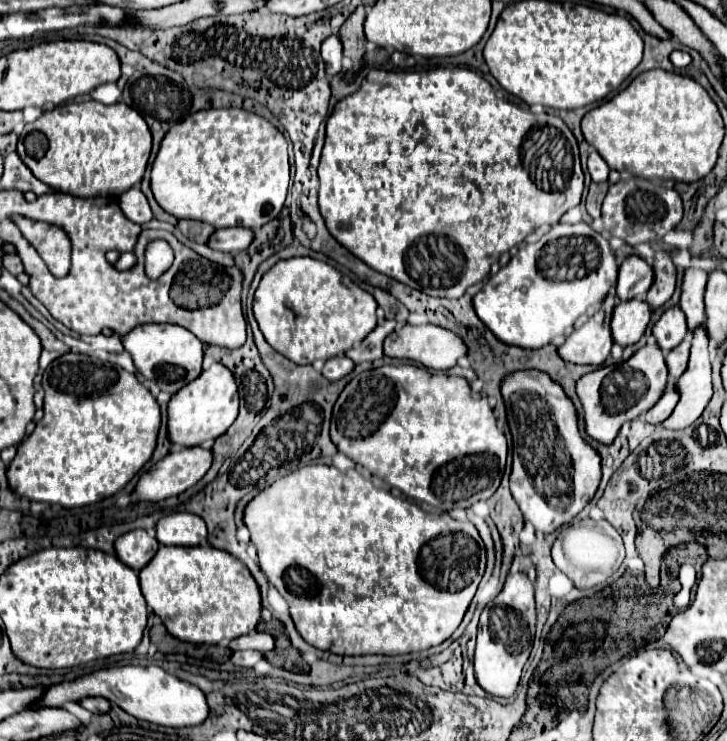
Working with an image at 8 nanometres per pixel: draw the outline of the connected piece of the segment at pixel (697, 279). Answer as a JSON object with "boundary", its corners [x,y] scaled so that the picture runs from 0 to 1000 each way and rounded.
{"boundary":[[[944,363],[938,379],[938,401],[935,414],[944,420],[946,441],[957,441],[957,436],[968,433],[968,390],[974,379],[974,366],[968,363]]]}

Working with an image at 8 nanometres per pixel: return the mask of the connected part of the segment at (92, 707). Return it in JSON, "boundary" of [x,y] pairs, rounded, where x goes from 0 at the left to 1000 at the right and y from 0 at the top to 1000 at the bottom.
{"boundary":[[[121,941],[121,943],[113,943],[110,951],[118,954],[124,962],[149,962],[154,954],[154,949],[143,941]]]}

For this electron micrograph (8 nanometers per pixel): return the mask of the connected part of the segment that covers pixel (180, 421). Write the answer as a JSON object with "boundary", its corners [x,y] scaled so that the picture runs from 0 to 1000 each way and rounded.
{"boundary":[[[292,490],[272,511],[250,522],[231,544],[231,592],[250,603],[272,603],[314,582],[327,560],[327,520],[322,506],[303,490]]]}

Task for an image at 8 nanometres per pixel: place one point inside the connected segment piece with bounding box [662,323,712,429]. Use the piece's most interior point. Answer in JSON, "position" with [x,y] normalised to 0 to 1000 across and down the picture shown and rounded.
{"position":[956,521]}

